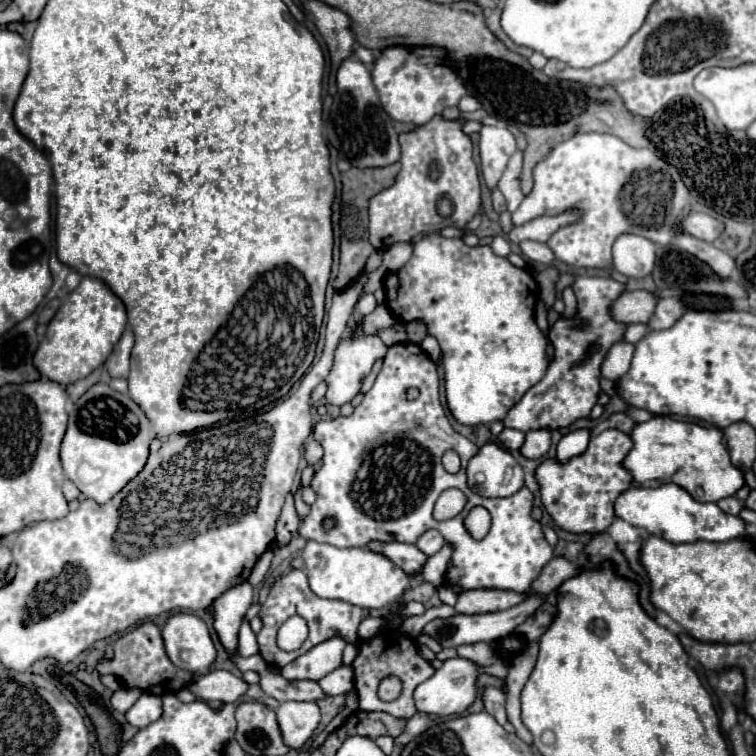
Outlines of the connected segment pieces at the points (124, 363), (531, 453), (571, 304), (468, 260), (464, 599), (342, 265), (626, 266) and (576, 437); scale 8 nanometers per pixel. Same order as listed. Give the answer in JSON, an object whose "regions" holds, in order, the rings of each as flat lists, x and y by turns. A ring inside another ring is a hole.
{"regions":[[[127,328,121,336,121,340,115,344,109,360,107,360,107,370,113,378,127,378,129,374,129,356,131,356,131,348,133,348,135,336,133,330]],[[529,430,525,434,525,442,521,446,521,454,525,458,543,458,551,446,551,430]],[[565,288,563,292,563,302,565,302,565,312,563,318,575,318,577,316,577,298,571,288]],[[439,234,423,236,413,244,411,260,385,278,385,304,403,322,423,320,429,334,439,340,445,368,447,406,459,424,479,426,501,422,505,414,535,386,547,372,547,340,535,324,533,308,537,296,535,278,497,256,489,246,469,248,461,238,443,238]],[[467,590,459,594,455,604,457,614,483,614,483,612,499,612,507,610,519,602,523,602,527,594,507,592,507,590]],[[363,236,357,242,343,240,335,288,339,290,339,288,347,288,349,284,353,284,361,276,361,270,365,268,365,262,367,262,369,254,373,254,373,252,375,252,375,248,369,244,367,236]],[[623,234,613,244,613,264,629,278,645,278,655,266,655,244,635,234]],[[573,430,565,434,557,444,557,458,561,462,567,462,573,456,579,456,587,450,589,444,589,430]]]}

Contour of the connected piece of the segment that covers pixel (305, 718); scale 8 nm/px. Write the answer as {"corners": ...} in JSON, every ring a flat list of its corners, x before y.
{"corners":[[281,702,277,708,277,722,285,744,293,750,303,748,303,744,315,734,321,720,317,702]]}

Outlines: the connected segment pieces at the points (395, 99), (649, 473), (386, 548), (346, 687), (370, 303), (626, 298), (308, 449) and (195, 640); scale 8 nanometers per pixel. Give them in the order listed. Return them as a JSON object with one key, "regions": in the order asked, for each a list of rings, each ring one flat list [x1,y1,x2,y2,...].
{"regions":[[[391,46,381,52,373,64,373,84,379,92,383,110,397,122,423,126,447,106,457,106,459,98,467,94,459,76,443,66,445,52,441,48,403,48]],[[653,416,647,422,635,424,629,436,633,448,625,456,623,466,641,486,663,486,673,482,691,492,694,498,699,497,696,488,701,486,704,495,698,498,700,501,718,502,721,498,733,496,745,484,743,472,729,460,729,452,723,446,723,432,719,428,679,422,669,416]],[[369,542,367,548,373,550,373,552,383,554,393,564,397,564,399,568,403,568,407,574,419,572,421,566,427,560,427,556,421,550,417,550,415,544,403,544,403,542]],[[339,666,337,670,329,672,325,678,317,680,317,684,323,688,325,694,335,696,335,694,347,694,349,690,355,688,355,676,351,666]],[[363,294,355,305,355,309,362,315,367,315,373,312,377,305,374,294]],[[647,290,623,292,609,306,609,314,615,322,621,322,621,324,635,324,635,322,647,324,649,318,653,316,655,304,657,304,657,298]],[[311,440,307,446,305,446,305,460,313,466,317,460,321,460,323,458,323,448,321,448,321,444,319,442,315,442,315,440]],[[171,616,163,628,163,640,167,656,177,668,191,672,193,676,211,672,217,652,209,636,209,628,199,616]]]}

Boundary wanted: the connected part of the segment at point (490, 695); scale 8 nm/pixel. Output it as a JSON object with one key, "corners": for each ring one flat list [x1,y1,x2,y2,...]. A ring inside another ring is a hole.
{"corners":[[485,686,481,696,483,696,485,710,491,716,495,716,495,720,499,724,505,724,507,722,507,716,505,716,505,694,499,688,495,688,495,686]]}

